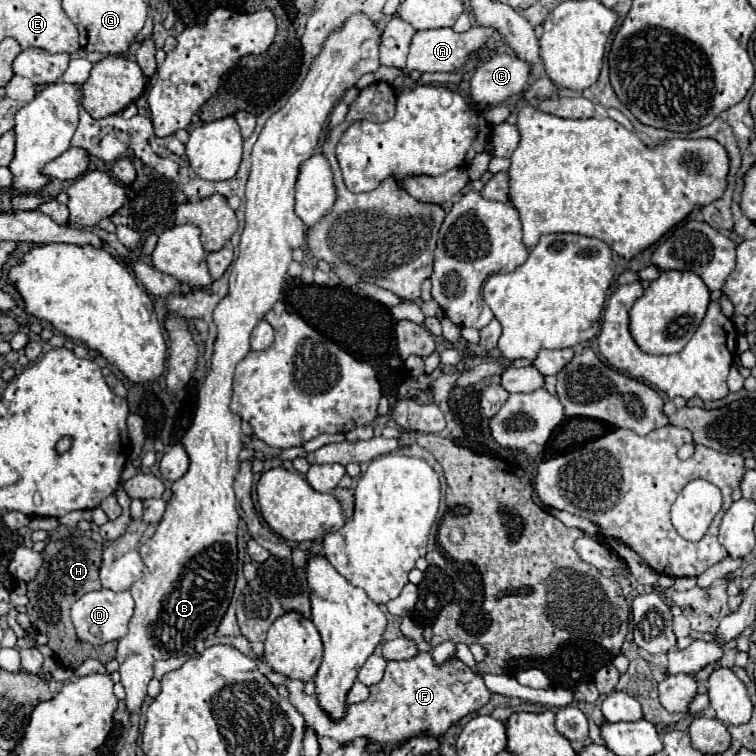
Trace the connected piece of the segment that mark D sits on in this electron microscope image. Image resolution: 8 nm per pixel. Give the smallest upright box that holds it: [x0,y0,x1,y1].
[71,589,133,645]

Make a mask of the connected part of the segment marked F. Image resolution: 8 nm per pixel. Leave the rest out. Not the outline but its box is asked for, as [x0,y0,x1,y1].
[267,653,491,745]

